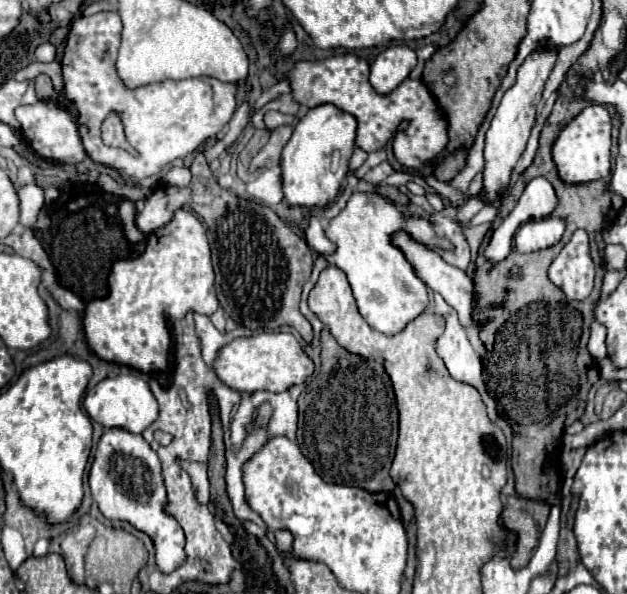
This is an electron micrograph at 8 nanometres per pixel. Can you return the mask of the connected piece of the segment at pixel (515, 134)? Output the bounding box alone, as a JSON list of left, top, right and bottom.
[483,49,557,201]

